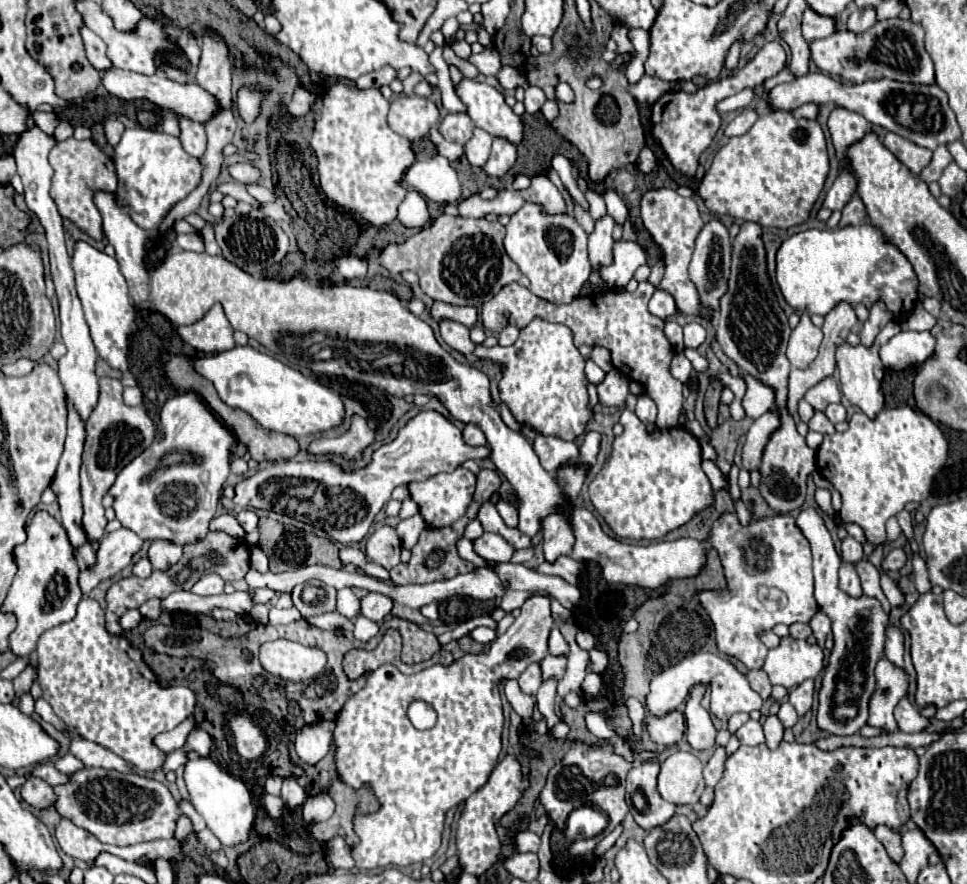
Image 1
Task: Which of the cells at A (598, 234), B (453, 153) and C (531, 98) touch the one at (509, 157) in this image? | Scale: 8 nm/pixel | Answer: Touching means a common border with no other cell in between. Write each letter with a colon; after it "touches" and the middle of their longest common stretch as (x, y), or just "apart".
A: apart
B: apart
C: apart

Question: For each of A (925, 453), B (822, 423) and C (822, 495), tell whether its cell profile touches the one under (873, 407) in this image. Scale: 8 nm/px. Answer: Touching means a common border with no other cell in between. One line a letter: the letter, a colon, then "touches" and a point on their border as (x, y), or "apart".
A: touches (869, 416)
B: apart
C: apart

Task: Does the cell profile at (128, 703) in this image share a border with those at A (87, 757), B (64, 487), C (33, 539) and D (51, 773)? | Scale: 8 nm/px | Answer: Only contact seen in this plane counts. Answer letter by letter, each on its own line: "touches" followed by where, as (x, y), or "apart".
A: touches (106, 748)
B: apart
C: touches (58, 624)
D: apart

